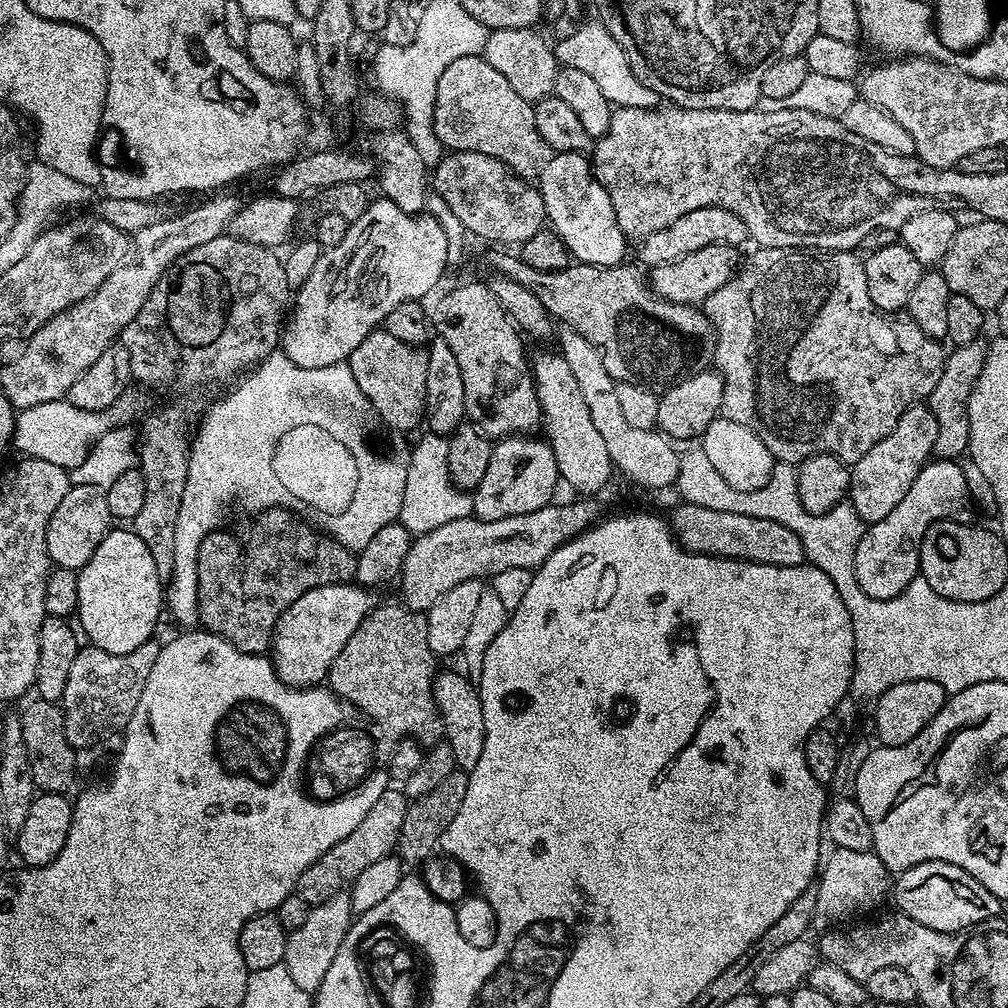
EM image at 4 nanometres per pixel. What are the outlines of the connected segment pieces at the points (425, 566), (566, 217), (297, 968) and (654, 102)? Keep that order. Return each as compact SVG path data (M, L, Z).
M576 498L573 504L559 504L559 502L553 502L546 506L542 506L542 510L534 510L534 514L514 514L514 518L498 518L498 522L486 522L485 520L477 520L472 516L467 516L461 520L446 522L446 526L438 526L438 530L430 530L426 534L415 537L412 544L409 546L409 553L406 554L404 564L401 566L398 577L400 592L404 595L404 597L402 597L404 607L409 608L411 612L427 613L428 608L434 606L434 602L438 602L438 598L442 598L442 594L446 594L446 590L454 590L454 586L458 586L458 582L466 582L467 580L483 581L485 578L494 577L496 574L501 574L502 570L509 570L511 567L522 567L531 570L539 568L541 564L546 562L546 558L550 558L550 554L554 554L554 550L558 550L563 544L573 540L575 536L580 536L584 532L587 532L593 524L601 519L602 513L600 513L600 508L592 500L595 499Z
M557 152L538 177L551 231L568 247L569 257L581 264L612 268L625 259L626 241L614 218L610 194L596 180L589 157L582 152Z
M341 894L315 905L309 911L306 922L302 922L298 930L288 933L284 965L286 970L290 970L290 978L294 978L294 983L302 986L304 992L315 994L318 986L322 986L322 978L326 978L326 970L330 970L334 963L338 946L342 946L342 938L346 938L353 919L352 901L347 895Z
M592 18L562 40L555 41L553 52L561 67L585 71L610 104L626 108L654 108L661 103L659 94L638 80L625 52L599 19Z

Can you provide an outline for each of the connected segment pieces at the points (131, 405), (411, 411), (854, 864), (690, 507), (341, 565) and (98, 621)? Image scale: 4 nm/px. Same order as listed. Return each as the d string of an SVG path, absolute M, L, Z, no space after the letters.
M135 390L123 392L118 398L118 402L114 402L114 406L110 406L101 412L82 410L78 406L71 404L67 398L55 400L54 402L41 402L38 406L21 408L16 412L16 425L12 431L12 444L14 448L20 451L19 455L21 457L30 460L54 462L54 466L62 466L63 468L71 470L82 466L83 460L86 459L86 454L90 454L90 450L98 442L98 438L102 438L102 434L106 434L112 428L123 428L131 425L133 423L132 419L134 419L136 415L139 417L141 413L145 411L145 408L143 408L144 400Z
M383 330L371 332L362 342L358 342L358 350L354 350L347 358L350 374L354 374L354 382L358 382L358 390L365 401L372 403L374 411L388 428L396 432L412 432L424 424L424 407L426 406L426 362L427 351L423 347L400 342Z
M836 848L827 853L818 872L817 906L815 919L831 925L833 922L848 922L859 912L872 908L884 895L890 892L890 871L876 856L875 851L842 850Z
M683 502L677 505L670 515L670 527L676 543L685 552L783 568L798 568L805 563L804 547L798 536L780 523L770 522L770 518L750 518L750 514L730 514L730 510L710 510L706 506Z
M269 508L267 512L255 513L237 528L228 527L211 532L202 542L202 550L198 550L200 622L203 631L221 636L230 646L246 654L259 656L271 649L276 623L306 590L327 584L347 584L355 577L356 556L350 549L285 509Z
M127 527L109 530L98 550L94 550L94 558L79 569L75 611L75 615L80 616L78 628L91 647L106 650L106 654L130 654L130 650L138 650L138 646L153 639L152 631L165 604L166 588L158 578L154 557L146 542Z

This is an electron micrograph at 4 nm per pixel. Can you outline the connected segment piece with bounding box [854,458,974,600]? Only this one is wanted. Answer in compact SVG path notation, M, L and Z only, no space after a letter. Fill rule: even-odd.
M939 458L929 459L924 465L924 469L910 482L910 490L902 497L902 502L882 518L882 522L874 522L865 527L864 533L860 535L858 550L854 550L854 574L861 590L870 598L875 600L889 600L902 590L906 590L910 579L908 564L915 565L920 558L920 538L923 532L937 520L953 520L959 524L973 523L974 503L971 498L970 490L967 488L966 477L963 474L961 465L955 459L941 460Z

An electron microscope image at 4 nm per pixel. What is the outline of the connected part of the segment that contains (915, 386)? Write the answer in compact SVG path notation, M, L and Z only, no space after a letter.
M757 247L748 257L743 257L742 263L735 273L714 294L710 294L702 303L702 311L712 325L714 347L710 352L710 360L714 363L715 371L720 373L724 383L722 394L722 416L731 422L741 423L759 433L766 449L776 462L795 465L805 457L816 453L828 453L836 456L841 463L851 466L857 464L870 450L870 446L878 446L886 434L890 434L898 426L898 418L912 404L919 404L938 386L938 378L942 378L944 369L945 345L938 340L932 340L907 314L885 314L874 306L870 298L870 290L866 290L866 274L864 262L855 251L851 252L822 252L819 250L797 250L795 248L761 248Z

